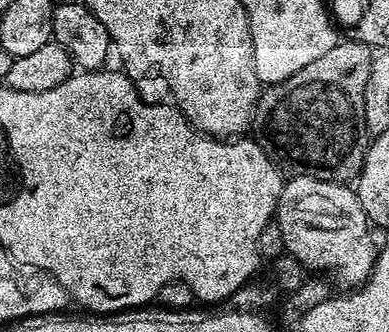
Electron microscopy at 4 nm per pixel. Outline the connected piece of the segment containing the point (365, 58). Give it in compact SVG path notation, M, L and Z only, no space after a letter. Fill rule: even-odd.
M354 38L340 39L333 50L321 54L317 62L309 62L309 66L297 70L297 74L285 78L280 84L262 89L253 117L253 136L280 172L288 177L331 180L334 184L347 184L358 177L369 143L365 122L365 82L369 82L372 59L372 49L366 44L360 44Z

